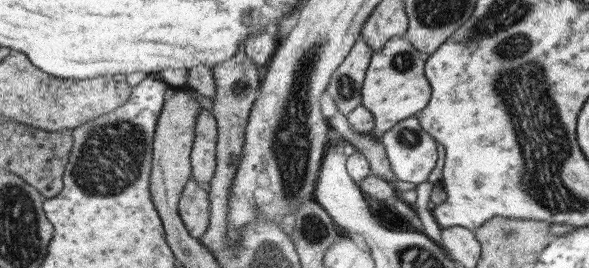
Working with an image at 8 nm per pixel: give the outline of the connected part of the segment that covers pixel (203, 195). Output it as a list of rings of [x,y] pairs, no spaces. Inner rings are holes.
[[[191,176],[183,186],[177,202],[177,213],[182,224],[188,234],[196,239],[207,229],[209,212],[206,189],[206,186],[200,186]]]

